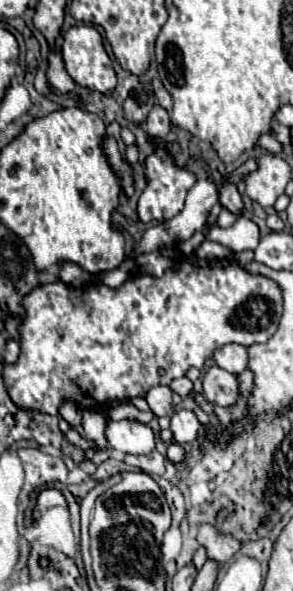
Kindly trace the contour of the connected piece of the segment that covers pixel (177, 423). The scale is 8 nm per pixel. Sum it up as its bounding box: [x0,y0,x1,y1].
[171,408,201,444]

